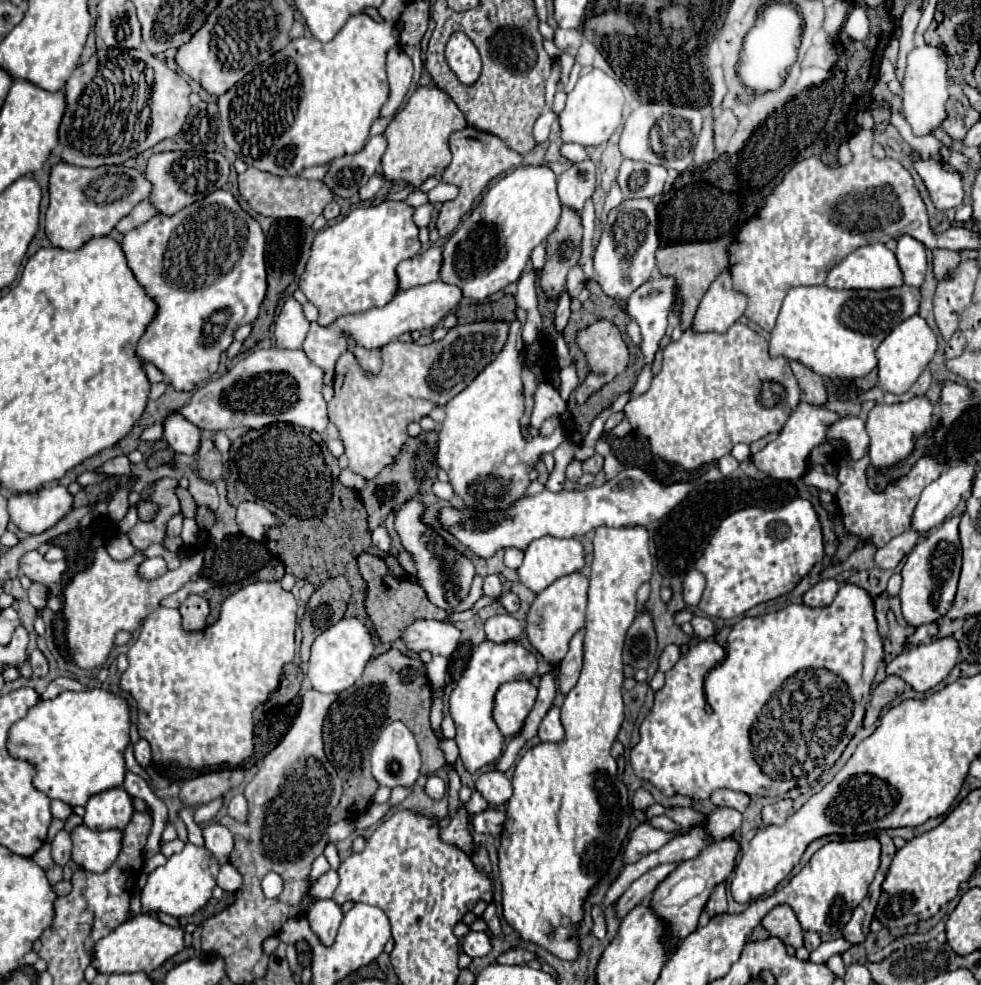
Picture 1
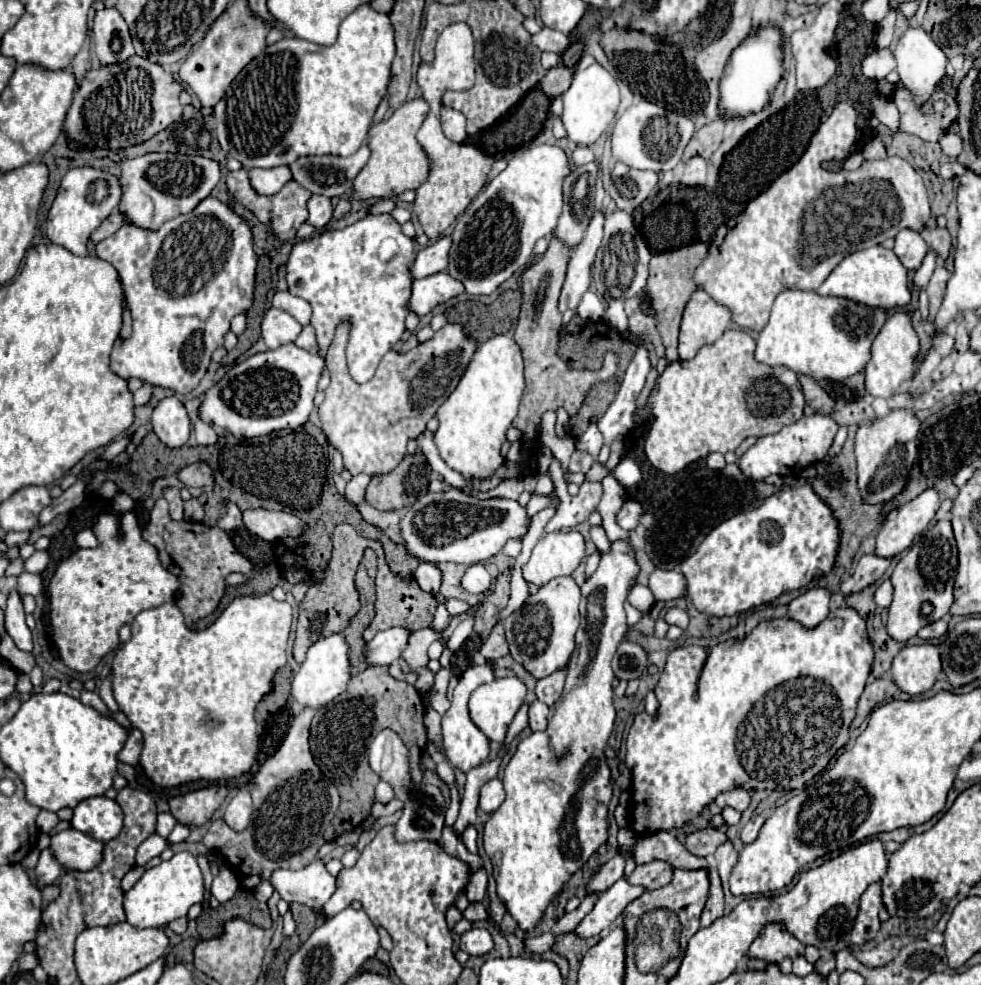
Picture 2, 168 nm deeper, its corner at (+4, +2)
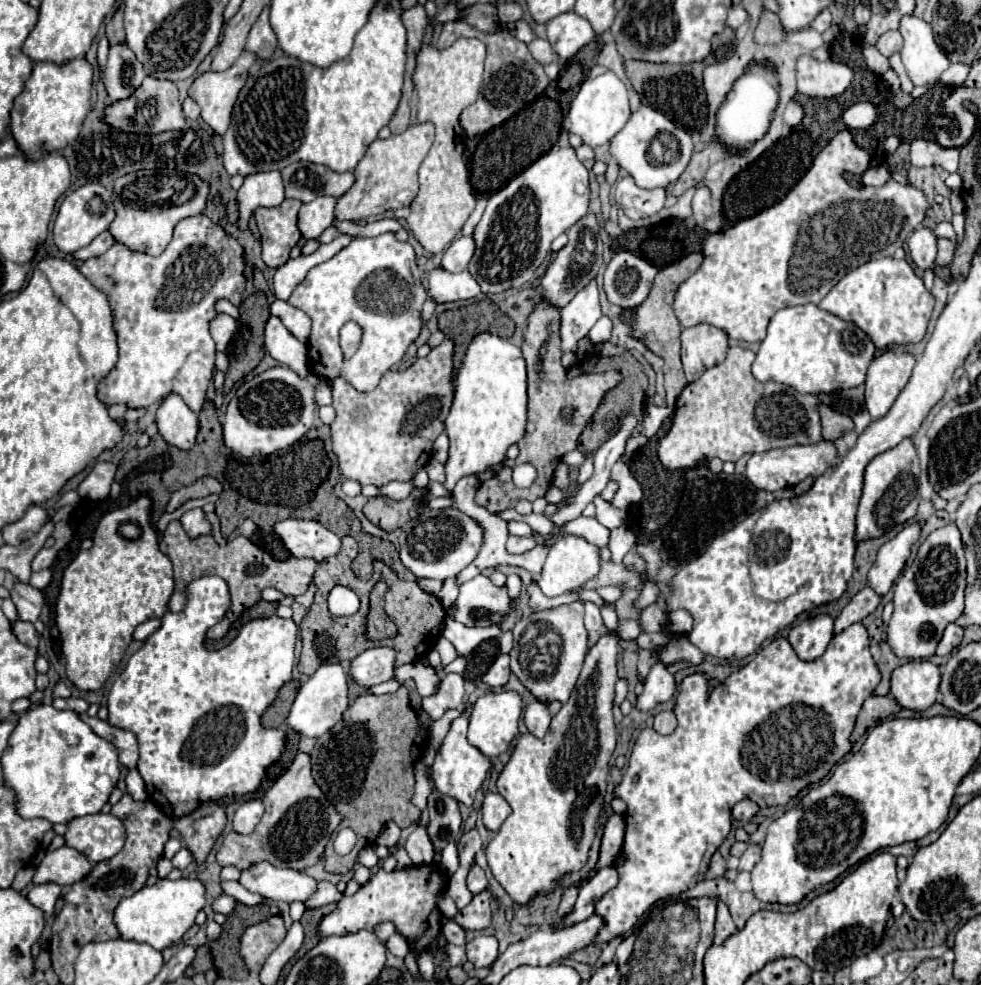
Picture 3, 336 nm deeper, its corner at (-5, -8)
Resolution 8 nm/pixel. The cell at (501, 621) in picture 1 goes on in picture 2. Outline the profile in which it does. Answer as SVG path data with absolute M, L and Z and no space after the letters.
M496 624L492 634L488 636L488 640L482 644L480 648L480 654L486 658L486 660L498 660L498 658L504 658L508 654L508 646L506 646L506 638L504 638L504 628L502 624Z

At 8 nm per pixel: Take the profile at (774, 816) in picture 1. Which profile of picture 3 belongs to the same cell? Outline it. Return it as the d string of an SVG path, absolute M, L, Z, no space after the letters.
M751 844L745 854L741 856L741 862L739 862L739 870L751 870L761 858L761 844Z

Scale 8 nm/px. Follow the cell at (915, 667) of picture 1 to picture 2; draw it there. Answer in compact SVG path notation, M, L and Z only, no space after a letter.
M934 644L904 646L892 662L892 680L902 692L918 696L934 686L940 670L942 662Z

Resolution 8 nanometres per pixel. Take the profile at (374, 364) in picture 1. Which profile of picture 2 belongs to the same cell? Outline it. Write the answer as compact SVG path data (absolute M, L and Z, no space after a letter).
M390 214L366 216L360 222L350 224L342 230L324 232L320 236L302 240L292 248L292 254L286 264L288 266L288 272L286 272L288 292L308 300L312 306L312 328L316 330L320 356L326 354L334 338L334 328L338 326L338 322L340 320L352 322L346 358L348 358L350 376L356 382L368 382L374 376L380 358L394 348L394 344L400 340L400 336L406 330L404 320L410 312L406 306L412 294L410 260L414 260L412 240L400 232L400 224Z

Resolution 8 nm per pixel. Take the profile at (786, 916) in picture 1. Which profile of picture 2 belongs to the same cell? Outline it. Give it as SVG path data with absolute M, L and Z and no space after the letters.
M766 926L746 952L746 958L758 958L768 964L780 964L784 958L794 960L798 956L804 956L804 946L786 934L784 926Z

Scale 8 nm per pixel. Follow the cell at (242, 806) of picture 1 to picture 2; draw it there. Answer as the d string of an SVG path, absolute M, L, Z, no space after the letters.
M240 788L238 794L228 802L226 812L224 812L224 820L232 830L244 830L248 826L252 814L252 798L248 788Z

